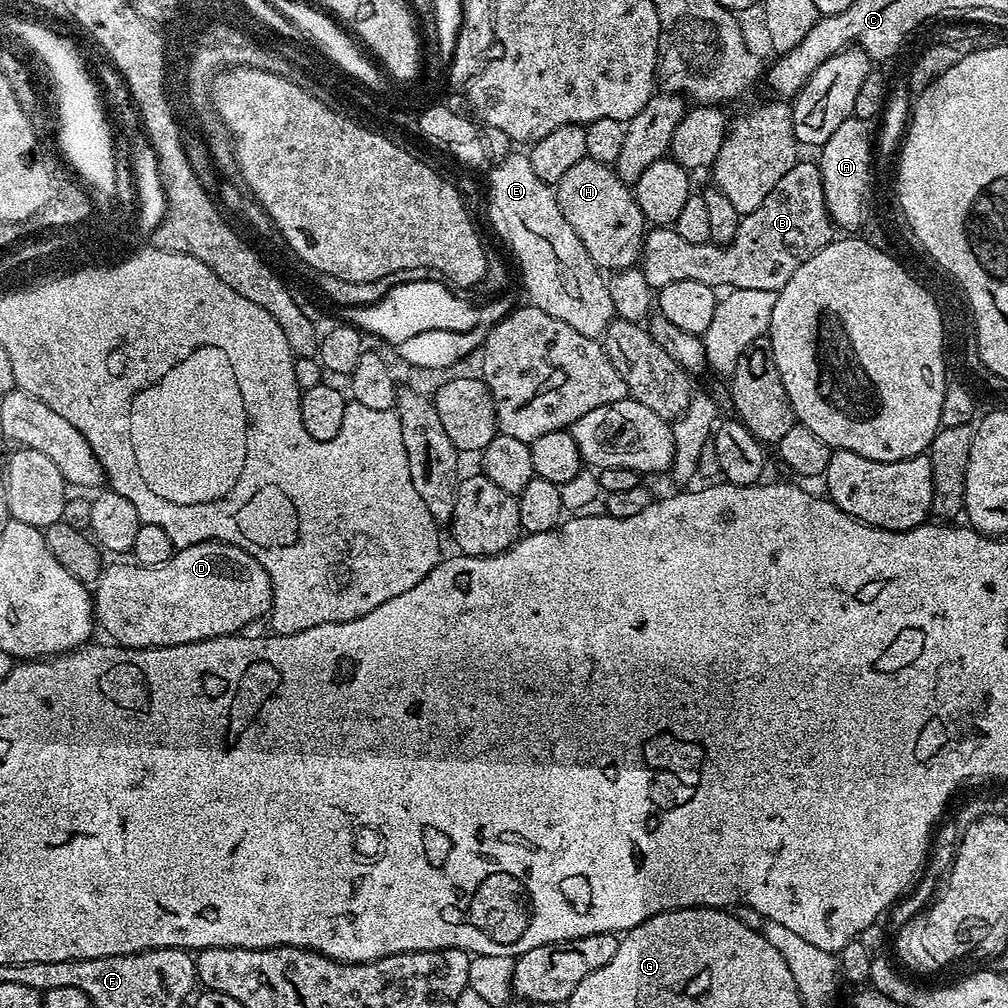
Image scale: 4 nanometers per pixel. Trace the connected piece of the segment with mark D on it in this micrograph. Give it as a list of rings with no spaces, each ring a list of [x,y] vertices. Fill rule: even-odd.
[[[207,540],[206,542],[198,542],[194,546],[186,546],[185,548],[173,551],[172,556],[166,562],[155,564],[147,568],[144,564],[129,562],[129,564],[112,564],[101,571],[94,585],[94,616],[104,627],[104,632],[109,641],[120,645],[122,648],[165,648],[166,646],[182,646],[190,642],[198,642],[199,640],[209,640],[210,638],[218,638],[219,636],[235,636],[247,624],[252,624],[255,620],[263,621],[268,613],[272,611],[272,583],[270,582],[270,574],[263,568],[260,563],[250,554],[246,554],[246,550],[242,550],[233,544],[224,544],[220,540]]]

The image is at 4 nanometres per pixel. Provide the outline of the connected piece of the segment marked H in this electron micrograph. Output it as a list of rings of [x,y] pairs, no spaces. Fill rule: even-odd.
[[[587,158],[577,162],[562,174],[554,191],[566,222],[574,226],[574,234],[578,234],[582,246],[586,246],[586,254],[590,254],[597,268],[613,274],[631,268],[639,261],[644,248],[646,221],[633,189],[620,181],[609,165]]]

